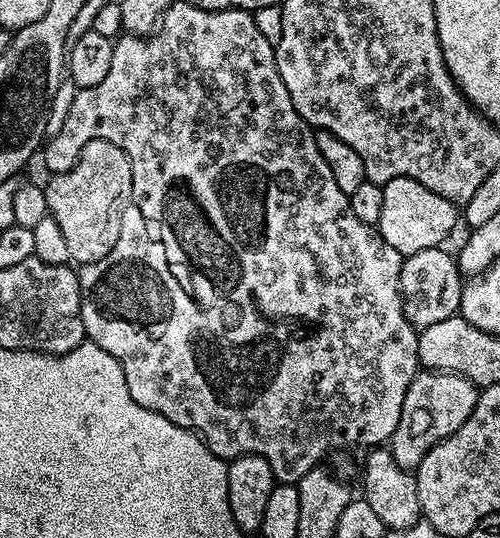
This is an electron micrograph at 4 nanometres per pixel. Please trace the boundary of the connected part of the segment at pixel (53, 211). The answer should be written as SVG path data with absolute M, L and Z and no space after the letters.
M93 140L89 141L87 145L84 146L80 151L79 159L76 164L73 165L68 172L61 172L59 174L52 174L48 178L48 183L45 183L45 190L47 194L47 209L50 218L57 221L57 225L61 225L61 233L65 236L65 242L71 254L72 260L76 264L82 265L84 263L92 263L93 261L101 261L102 259L108 258L112 254L111 251L114 247L118 248L121 243L121 236L125 230L125 224L123 224L123 210L129 207L131 203L131 162L127 154L121 150L117 145L111 144L107 140Z

